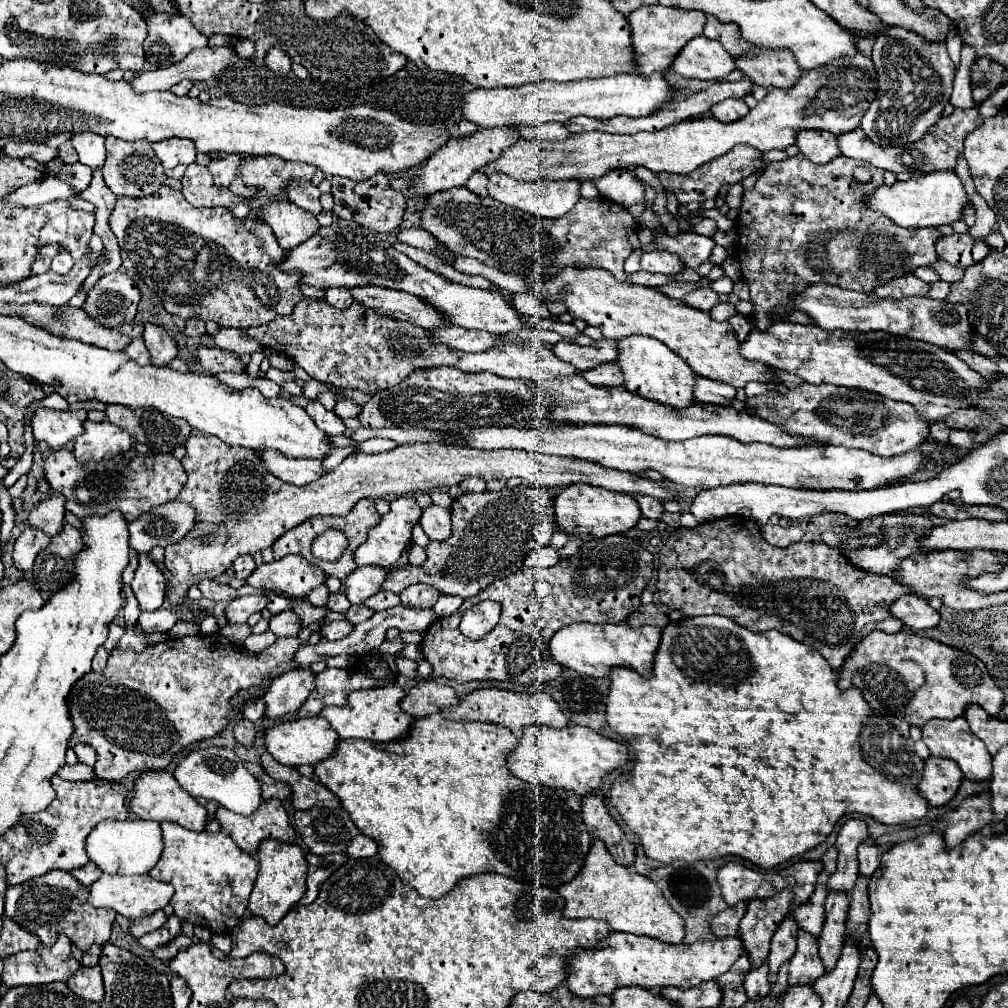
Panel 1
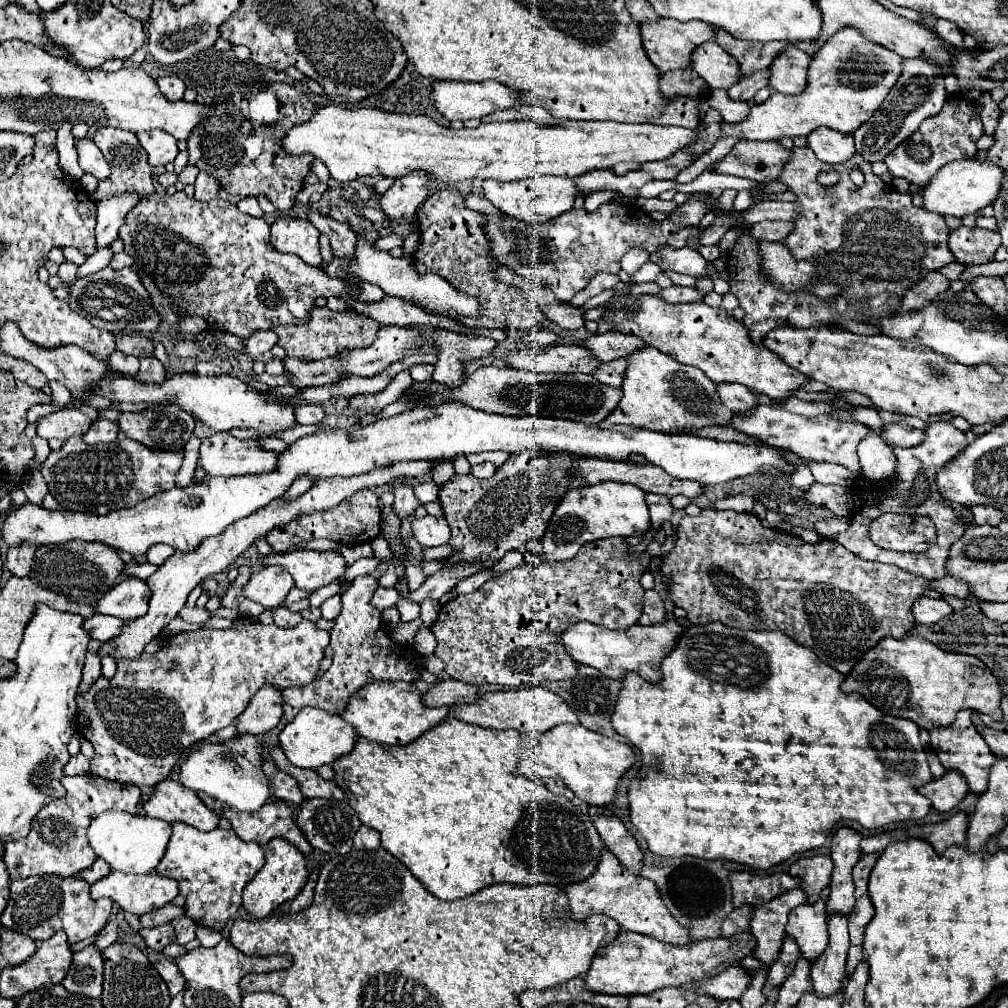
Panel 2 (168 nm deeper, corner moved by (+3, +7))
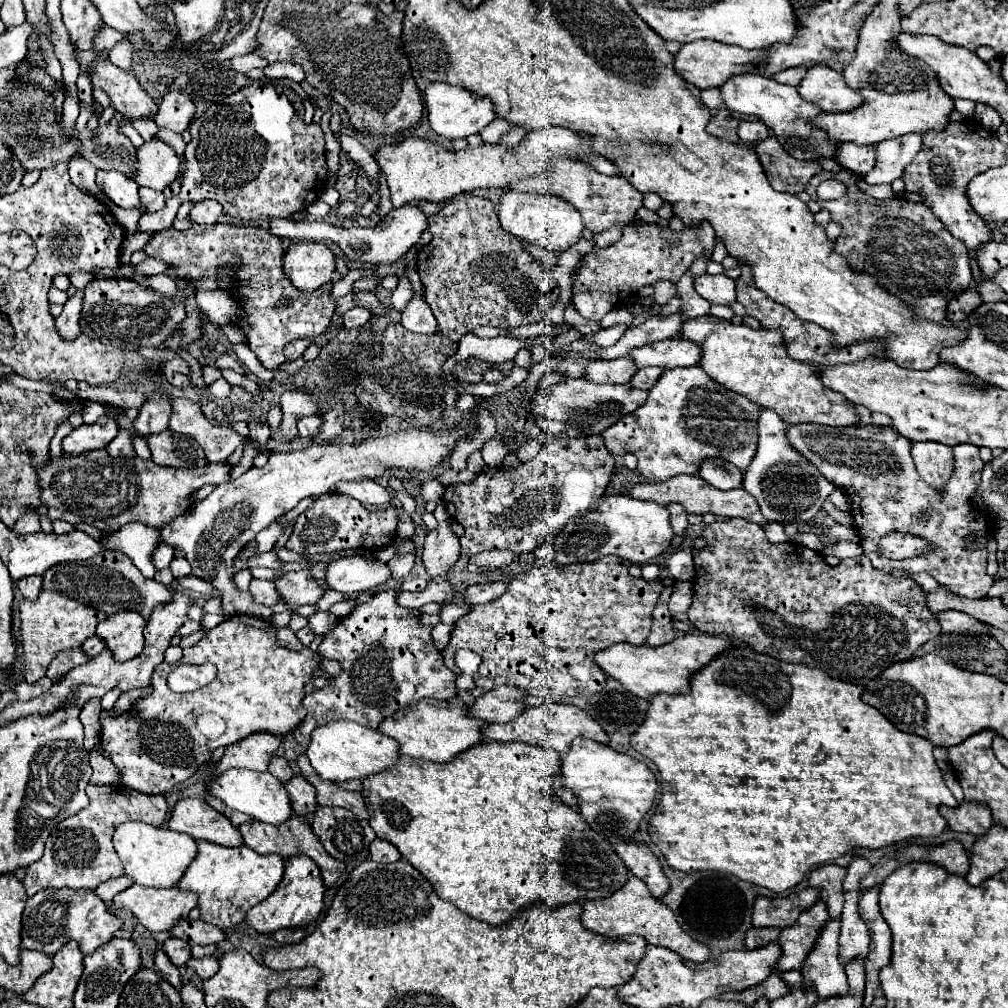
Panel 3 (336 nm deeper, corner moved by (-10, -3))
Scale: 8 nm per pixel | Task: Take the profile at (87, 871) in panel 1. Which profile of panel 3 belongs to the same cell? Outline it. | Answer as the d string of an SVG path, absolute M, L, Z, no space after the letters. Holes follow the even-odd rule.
M119 876L119 878L115 878L115 880L107 880L107 882L99 884L97 890L95 890L95 894L97 894L103 902L111 902L119 892L127 890L131 884L133 884L133 880L131 880L129 876Z

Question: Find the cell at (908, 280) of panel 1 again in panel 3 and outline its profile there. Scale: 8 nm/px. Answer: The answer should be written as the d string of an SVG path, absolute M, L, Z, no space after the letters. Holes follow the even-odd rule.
M973 286L971 290L965 290L963 294L959 294L957 298L953 298L951 306L949 306L949 320L951 322L961 322L965 320L975 308L979 308L983 304L977 288Z

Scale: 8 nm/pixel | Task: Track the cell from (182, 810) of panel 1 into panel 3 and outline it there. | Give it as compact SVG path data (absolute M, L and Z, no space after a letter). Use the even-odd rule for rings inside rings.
M201 798L179 800L169 818L169 828L189 834L193 840L207 840L221 846L243 844L243 838L231 820Z

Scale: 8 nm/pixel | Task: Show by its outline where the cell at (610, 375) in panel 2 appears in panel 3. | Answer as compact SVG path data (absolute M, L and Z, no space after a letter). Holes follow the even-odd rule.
M641 368L635 374L635 380L631 380L631 386L639 388L639 390L649 390L651 386L655 386L655 382L661 378L663 370L661 368Z

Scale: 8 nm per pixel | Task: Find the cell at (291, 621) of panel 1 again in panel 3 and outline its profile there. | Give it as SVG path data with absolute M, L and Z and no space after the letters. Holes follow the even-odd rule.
M279 628L277 642L279 642L279 646L289 648L289 650L303 650L303 644L299 642L299 638L295 636L295 632L291 628Z

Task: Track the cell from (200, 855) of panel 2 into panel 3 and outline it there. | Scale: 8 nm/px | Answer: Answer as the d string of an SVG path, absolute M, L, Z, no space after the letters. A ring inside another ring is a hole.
M205 840L197 842L197 858L187 868L183 878L179 880L181 890L191 890L199 896L201 920L219 926L221 930L229 930L231 926L243 922L249 908L265 900L281 882L285 860L275 854L261 856L249 846L225 848L219 844L209 844Z

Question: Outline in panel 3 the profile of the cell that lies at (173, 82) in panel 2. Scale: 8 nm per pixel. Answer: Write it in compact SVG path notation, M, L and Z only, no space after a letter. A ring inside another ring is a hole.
M169 92L163 96L163 102L159 104L159 114L155 116L155 122L159 128L183 134L193 116L195 116L193 102L179 92Z

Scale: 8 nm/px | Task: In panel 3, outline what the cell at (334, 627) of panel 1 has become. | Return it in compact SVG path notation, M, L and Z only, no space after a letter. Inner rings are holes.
M235 614L223 620L219 626L207 630L207 634L191 648L183 650L181 664L215 664L217 678L189 694L177 694L167 686L167 676L173 670L171 664L163 662L153 672L153 694L137 700L137 716L129 716L127 712L111 718L109 712L101 712L101 744L103 752L109 754L113 764L121 772L121 784L145 794L167 794L175 784L185 782L197 768L209 762L211 754L219 746L231 746L251 734L269 732L285 738L291 734L307 716L301 700L305 694L305 682L311 680L311 674L319 670L321 654L303 648L303 652L293 652L281 648L275 638L275 626L271 622L263 622L253 616Z

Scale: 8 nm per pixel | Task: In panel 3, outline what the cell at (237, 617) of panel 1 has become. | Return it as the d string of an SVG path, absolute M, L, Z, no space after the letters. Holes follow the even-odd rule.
M309 570L287 572L275 580L275 586L281 592L283 602L287 602L293 610L303 604L315 604L329 588L329 586L323 588Z

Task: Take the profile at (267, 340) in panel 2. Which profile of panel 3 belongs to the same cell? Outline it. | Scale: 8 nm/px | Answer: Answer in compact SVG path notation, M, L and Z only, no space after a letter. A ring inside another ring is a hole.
M299 338L299 340L295 340L295 342L289 342L289 344L287 344L287 350L285 350L287 360L291 362L291 360L301 358L301 356L303 356L303 352L307 350L307 346L309 346L311 342L313 342L311 338Z

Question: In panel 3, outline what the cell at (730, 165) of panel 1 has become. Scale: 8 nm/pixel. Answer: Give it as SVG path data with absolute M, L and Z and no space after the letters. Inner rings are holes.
M769 136L767 140L759 142L755 146L755 152L759 154L767 178L771 180L771 184L775 182L775 188L779 192L799 194L805 190L807 182L823 170L819 162L799 162L791 158L791 154L787 154L779 146L775 136Z

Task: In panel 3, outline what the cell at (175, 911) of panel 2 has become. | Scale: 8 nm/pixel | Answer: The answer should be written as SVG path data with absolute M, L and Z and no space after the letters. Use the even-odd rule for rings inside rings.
M189 918L181 920L173 930L171 930L171 936L177 936L177 938L183 938L185 942L189 942L191 946L195 944L201 944L201 946L207 946L207 944L219 944L221 940L225 940L225 932L213 924L207 924L203 920L195 920L191 922Z

